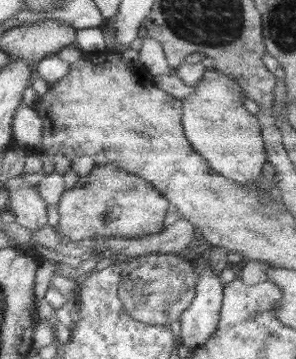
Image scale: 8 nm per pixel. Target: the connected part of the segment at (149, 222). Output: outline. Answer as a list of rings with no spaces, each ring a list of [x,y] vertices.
[[[116,164],[94,165],[88,175],[79,178],[76,186],[61,194],[57,206],[60,214],[58,232],[66,234],[72,242],[102,236],[102,230],[106,228],[110,230],[109,237],[122,237],[125,239],[136,239],[142,236],[158,234],[165,228],[164,218],[169,206],[169,200],[141,176],[130,174],[122,170],[122,168],[118,168]]]

